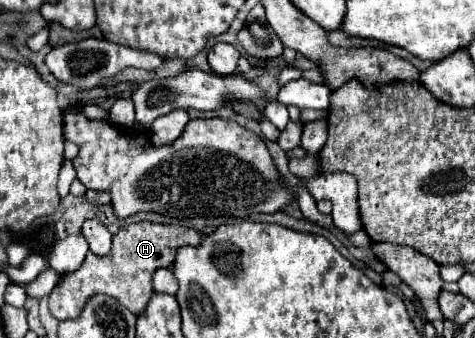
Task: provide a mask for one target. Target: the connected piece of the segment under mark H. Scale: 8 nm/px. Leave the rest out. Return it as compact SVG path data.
M148 221L126 225L114 235L108 255L98 257L88 253L80 269L60 277L58 285L50 293L50 313L60 321L74 319L80 315L88 297L94 293L106 293L118 299L134 315L140 315L152 295L152 273L160 267L172 267L176 249L184 245L198 245L200 239L202 235L198 231L178 225L158 225Z

